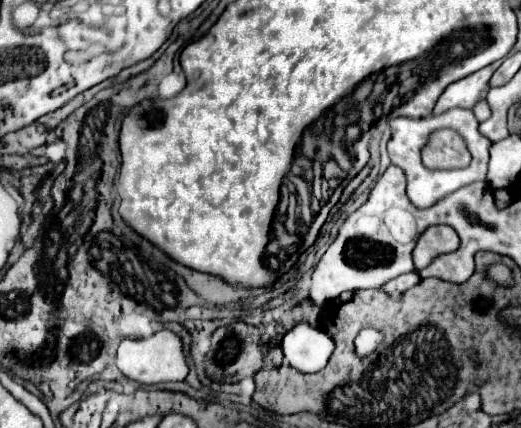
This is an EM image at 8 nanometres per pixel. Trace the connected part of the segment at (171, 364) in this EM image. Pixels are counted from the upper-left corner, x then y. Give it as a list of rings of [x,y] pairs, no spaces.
[[[161,330],[161,332],[155,332],[149,338],[139,338],[139,340],[125,338],[119,344],[117,366],[127,378],[137,380],[141,384],[159,384],[159,382],[185,380],[187,374],[189,374],[189,364],[187,364],[185,350],[183,350],[183,340],[171,330]]]

